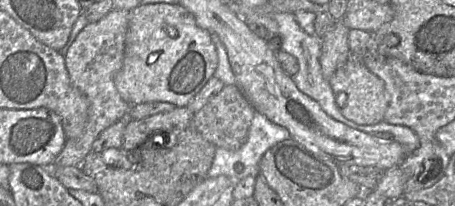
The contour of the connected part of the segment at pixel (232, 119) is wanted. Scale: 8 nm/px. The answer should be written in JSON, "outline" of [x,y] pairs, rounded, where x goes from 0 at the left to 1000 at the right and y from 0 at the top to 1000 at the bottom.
{"outline":[[[519,408],[495,413],[437,539],[426,549],[420,617],[477,718],[523,728],[541,684],[560,529]]]}

